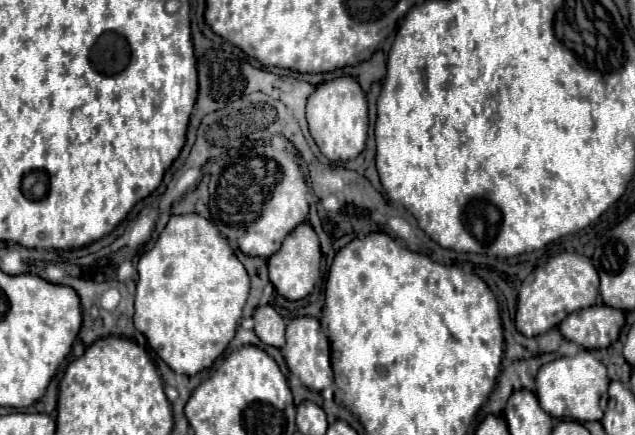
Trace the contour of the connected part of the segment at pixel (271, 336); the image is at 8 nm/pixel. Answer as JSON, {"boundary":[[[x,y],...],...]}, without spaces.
{"boundary":[[[271,305],[257,307],[253,313],[253,321],[255,321],[255,333],[265,345],[271,345],[277,349],[285,345],[283,317]]]}

